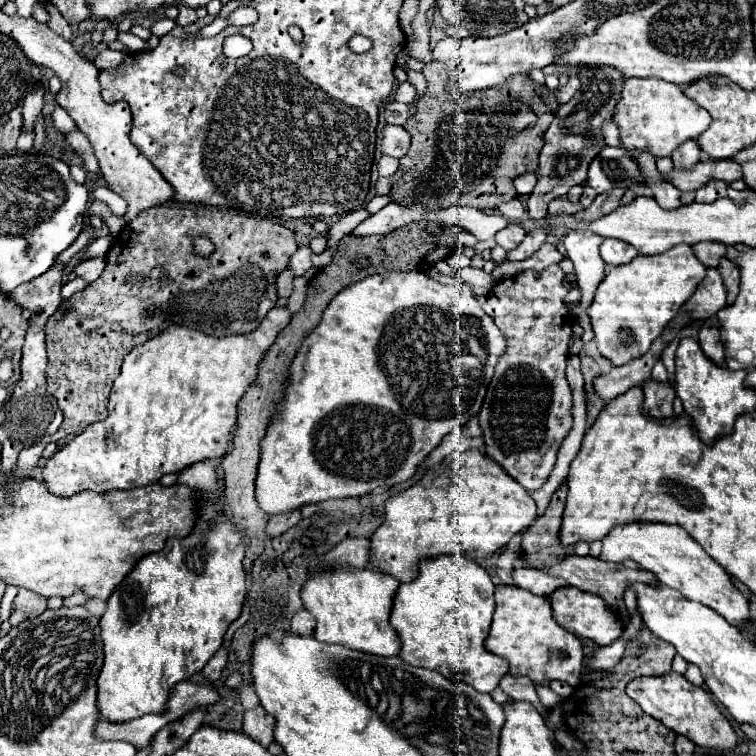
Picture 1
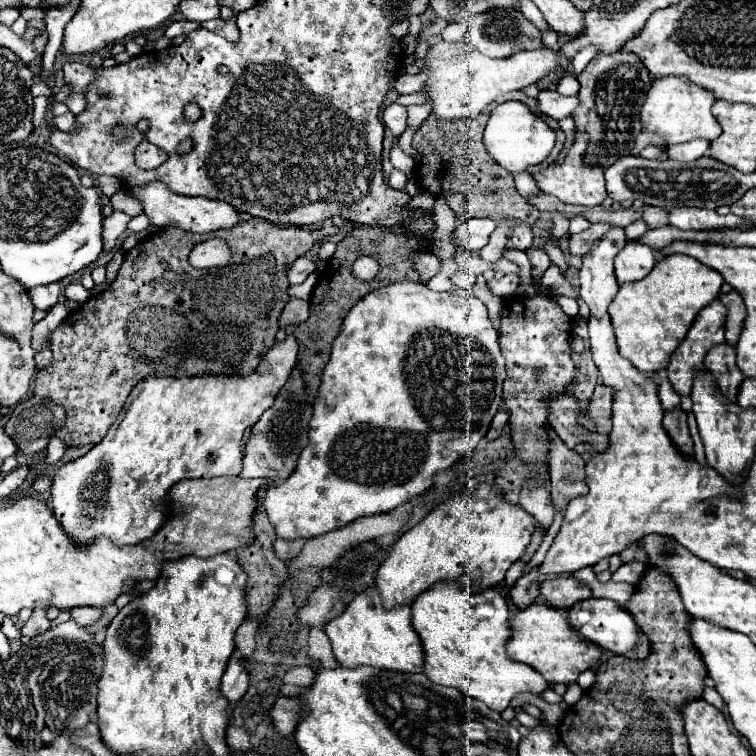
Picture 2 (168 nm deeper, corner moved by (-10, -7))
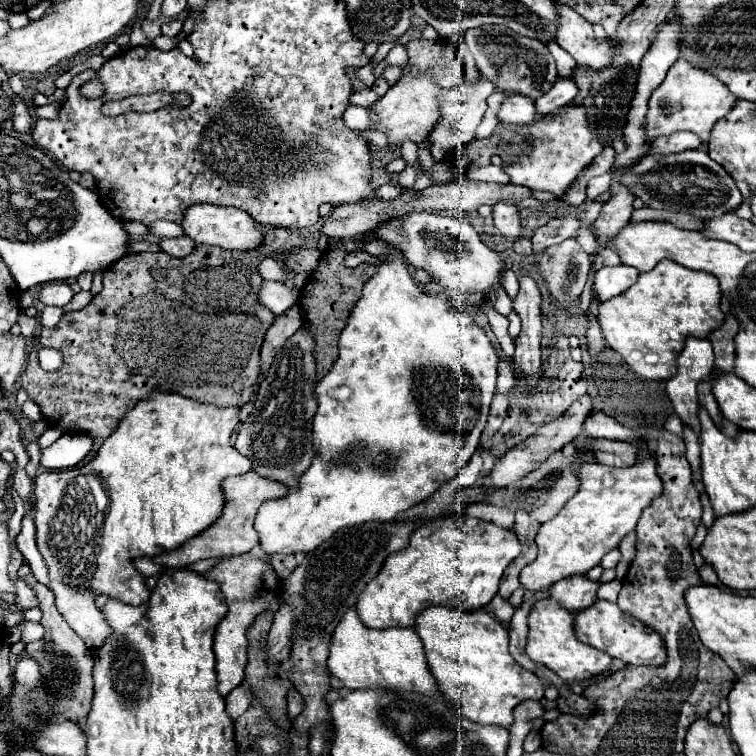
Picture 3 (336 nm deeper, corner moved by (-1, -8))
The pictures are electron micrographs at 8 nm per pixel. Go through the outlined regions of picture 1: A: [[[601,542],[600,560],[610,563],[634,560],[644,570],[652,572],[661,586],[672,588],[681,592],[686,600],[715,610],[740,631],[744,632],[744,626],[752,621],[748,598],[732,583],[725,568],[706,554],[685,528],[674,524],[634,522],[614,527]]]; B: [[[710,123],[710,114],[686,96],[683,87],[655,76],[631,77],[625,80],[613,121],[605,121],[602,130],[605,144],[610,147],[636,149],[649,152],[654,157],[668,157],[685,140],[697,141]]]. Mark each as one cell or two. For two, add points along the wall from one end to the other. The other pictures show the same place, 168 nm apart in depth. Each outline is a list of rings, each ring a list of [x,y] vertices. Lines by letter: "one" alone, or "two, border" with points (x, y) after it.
A: one
B: two, border (613, 120), (618, 129), (622, 146)

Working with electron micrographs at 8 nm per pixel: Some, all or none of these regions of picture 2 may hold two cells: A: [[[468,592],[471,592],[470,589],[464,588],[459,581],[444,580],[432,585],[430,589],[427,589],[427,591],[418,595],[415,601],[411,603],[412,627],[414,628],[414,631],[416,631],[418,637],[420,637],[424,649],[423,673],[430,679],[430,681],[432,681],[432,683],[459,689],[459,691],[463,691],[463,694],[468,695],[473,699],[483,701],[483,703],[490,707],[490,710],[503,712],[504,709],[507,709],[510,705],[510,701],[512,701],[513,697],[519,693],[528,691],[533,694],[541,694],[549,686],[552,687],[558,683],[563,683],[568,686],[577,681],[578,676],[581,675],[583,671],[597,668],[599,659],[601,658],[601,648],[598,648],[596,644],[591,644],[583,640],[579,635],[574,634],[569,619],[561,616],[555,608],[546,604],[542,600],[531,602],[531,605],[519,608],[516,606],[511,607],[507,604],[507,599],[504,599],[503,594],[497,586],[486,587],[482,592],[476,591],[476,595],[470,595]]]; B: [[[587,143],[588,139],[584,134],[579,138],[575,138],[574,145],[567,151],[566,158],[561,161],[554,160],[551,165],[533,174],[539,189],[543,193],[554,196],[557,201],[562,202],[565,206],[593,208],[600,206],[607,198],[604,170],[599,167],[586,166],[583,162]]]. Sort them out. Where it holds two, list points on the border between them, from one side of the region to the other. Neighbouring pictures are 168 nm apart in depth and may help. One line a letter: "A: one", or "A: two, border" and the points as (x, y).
A: two, border (511, 607), (504, 652), (513, 660), (529, 664), (549, 685)
B: one

